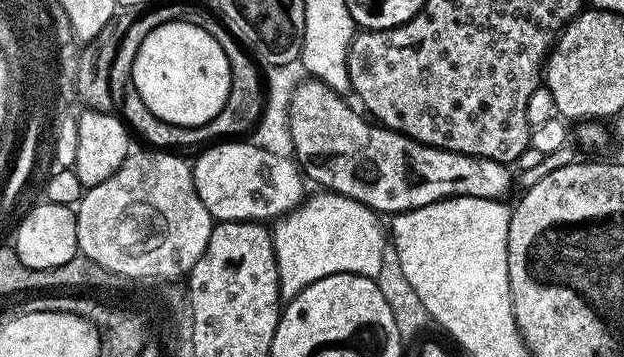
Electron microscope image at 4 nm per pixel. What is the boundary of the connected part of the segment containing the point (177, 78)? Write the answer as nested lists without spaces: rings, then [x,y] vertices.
[[[174,21],[151,30],[135,55],[132,90],[163,121],[175,127],[209,123],[231,97],[231,69],[227,56],[211,33],[197,21]]]

